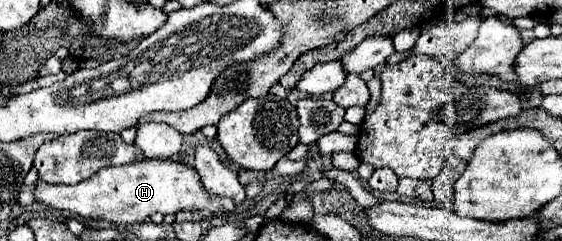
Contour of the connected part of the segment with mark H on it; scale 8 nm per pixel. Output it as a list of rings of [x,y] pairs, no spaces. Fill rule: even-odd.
[[[144,159],[120,167],[104,167],[90,179],[64,185],[64,183],[46,183],[36,181],[34,201],[50,205],[54,209],[70,211],[84,219],[104,219],[118,225],[134,225],[148,219],[152,213],[176,215],[184,209],[198,209],[210,213],[232,213],[234,203],[226,197],[214,197],[208,193],[200,181],[196,169],[186,163],[176,163],[172,159]]]

